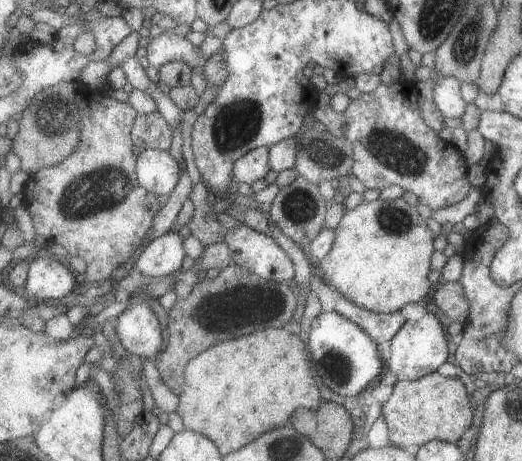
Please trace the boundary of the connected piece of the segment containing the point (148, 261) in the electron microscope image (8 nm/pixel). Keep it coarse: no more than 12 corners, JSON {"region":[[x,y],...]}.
{"region":[[170,229],[142,249],[134,269],[167,276],[186,269],[184,238]]}

